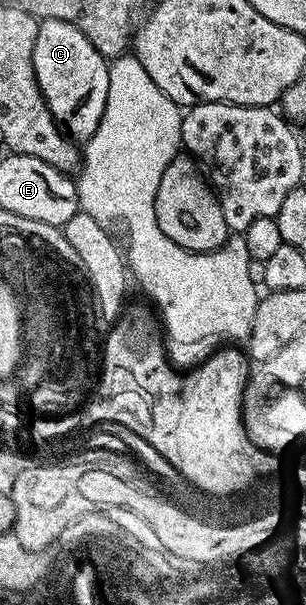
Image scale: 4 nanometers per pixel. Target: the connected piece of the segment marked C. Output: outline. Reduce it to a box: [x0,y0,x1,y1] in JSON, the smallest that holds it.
[33,19,109,143]

